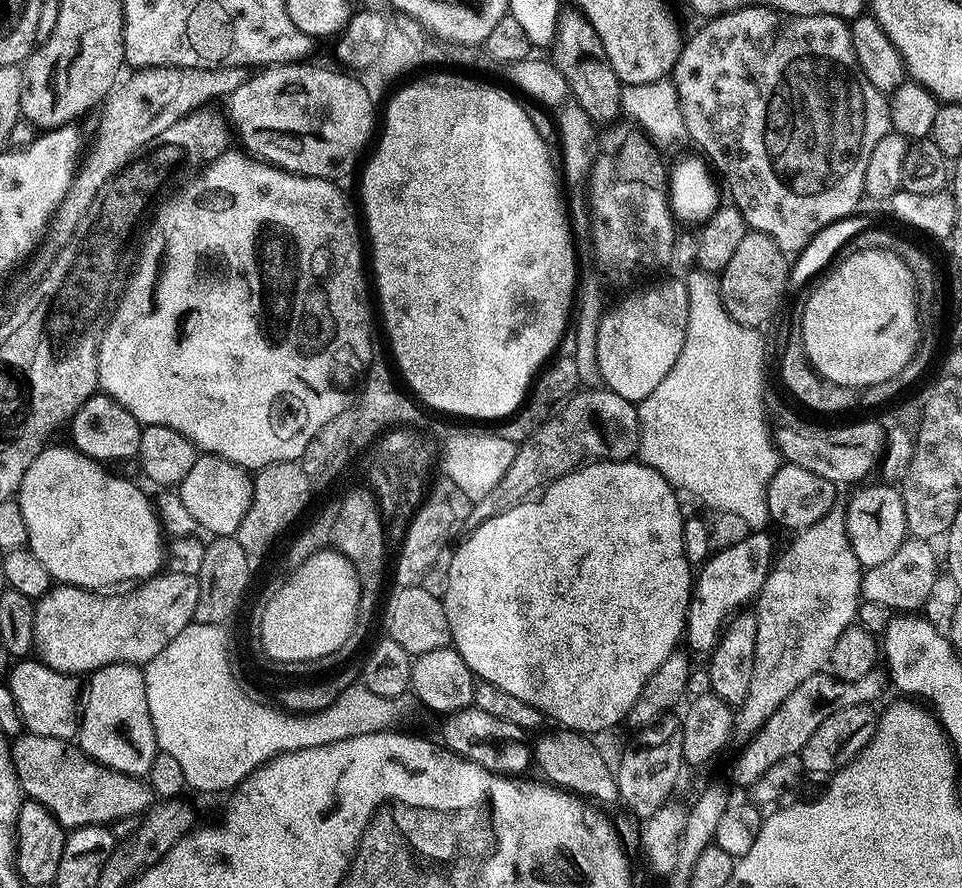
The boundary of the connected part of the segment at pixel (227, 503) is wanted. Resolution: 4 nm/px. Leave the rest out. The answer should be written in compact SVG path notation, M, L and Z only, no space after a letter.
M200 454L190 474L186 474L184 481L178 485L178 492L185 510L206 531L212 532L213 537L235 536L238 526L242 526L242 520L246 518L246 512L250 510L253 481L249 469L240 468L221 456Z

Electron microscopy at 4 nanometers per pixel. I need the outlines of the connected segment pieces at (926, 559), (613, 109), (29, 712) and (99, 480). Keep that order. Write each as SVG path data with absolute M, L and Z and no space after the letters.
M906 538L894 555L882 566L874 566L863 573L860 591L864 600L882 602L882 606L892 609L896 614L912 614L923 609L935 590L942 564L936 561L933 545L926 540Z
M564 10L560 13L559 26L556 28L557 42L555 61L560 73L566 78L568 83L568 91L571 99L575 101L578 108L585 111L592 123L596 126L608 124L611 120L616 120L622 116L621 100L624 94L624 88L621 85L618 74L614 74L614 70L610 66L610 62L606 58L606 50L602 50L602 42L596 34L594 28L580 12L575 10Z
M36 658L13 663L6 683L16 703L21 725L33 736L75 741L78 736L78 705L82 700L82 684L76 680L79 679L75 675L54 670Z
M45 446L41 448L38 458L34 458L34 462L30 462L30 470L26 470L26 474L20 483L18 499L22 506L22 514L26 518L26 530L28 531L27 547L32 549L32 553L38 558L38 562L42 562L42 566L46 566L46 570L52 575L53 581L57 585L69 584L75 588L86 588L89 590L112 590L115 584L124 584L127 580L136 580L132 582L143 582L151 580L165 567L166 564L166 542L164 546L164 532L160 529L160 520L156 517L156 512L152 509L152 504L148 501L148 496L136 484L131 484L128 480L123 480L120 476L111 476L107 472L103 463L91 460L89 456L83 456L76 451L75 447L68 448L52 448L53 446Z

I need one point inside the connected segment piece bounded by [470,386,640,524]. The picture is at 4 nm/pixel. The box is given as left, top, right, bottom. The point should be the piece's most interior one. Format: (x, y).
(597, 424)

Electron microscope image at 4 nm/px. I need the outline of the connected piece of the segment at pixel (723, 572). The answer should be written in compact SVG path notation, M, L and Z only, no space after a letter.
M764 530L749 531L749 536L742 537L737 544L732 544L721 552L713 551L704 561L694 580L694 599L688 604L686 648L689 653L713 653L730 617L739 613L743 604L751 605L759 597L768 574L774 567L772 540L766 533Z

